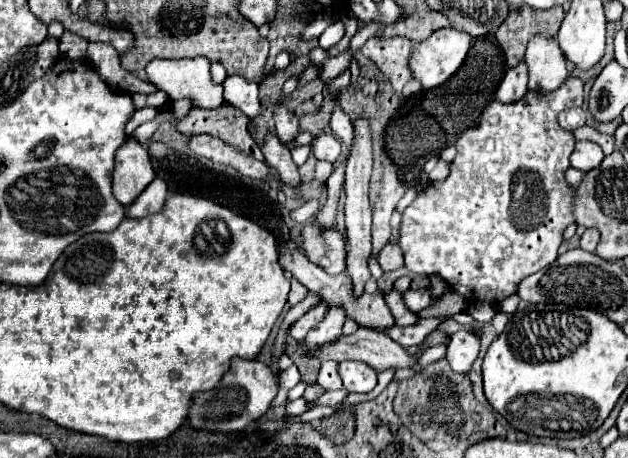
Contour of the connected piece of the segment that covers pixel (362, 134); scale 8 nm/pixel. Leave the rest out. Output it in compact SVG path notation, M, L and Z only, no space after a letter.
M359 116L353 122L353 148L347 160L345 168L345 224L347 224L347 272L353 280L353 290L355 294L363 292L365 282L369 280L369 268L367 268L367 258L371 256L371 204L367 198L367 188L369 188L369 176L371 176L371 166L373 166L373 152L371 152L371 124L367 118Z

